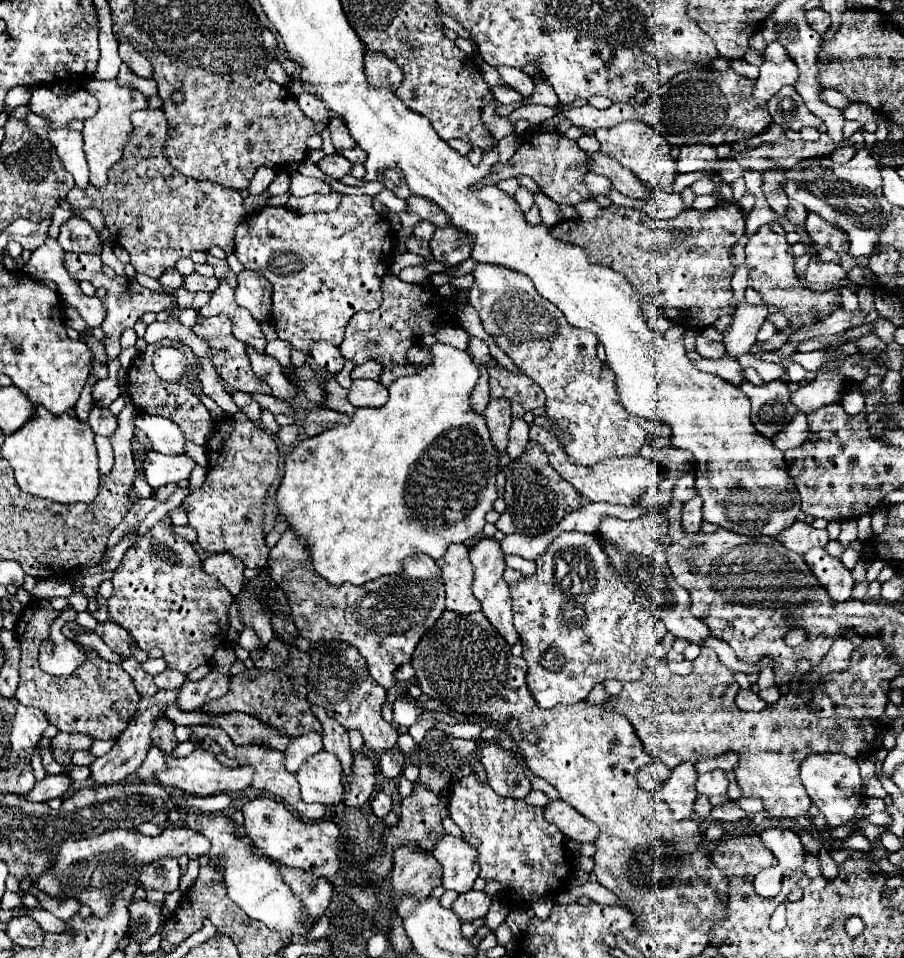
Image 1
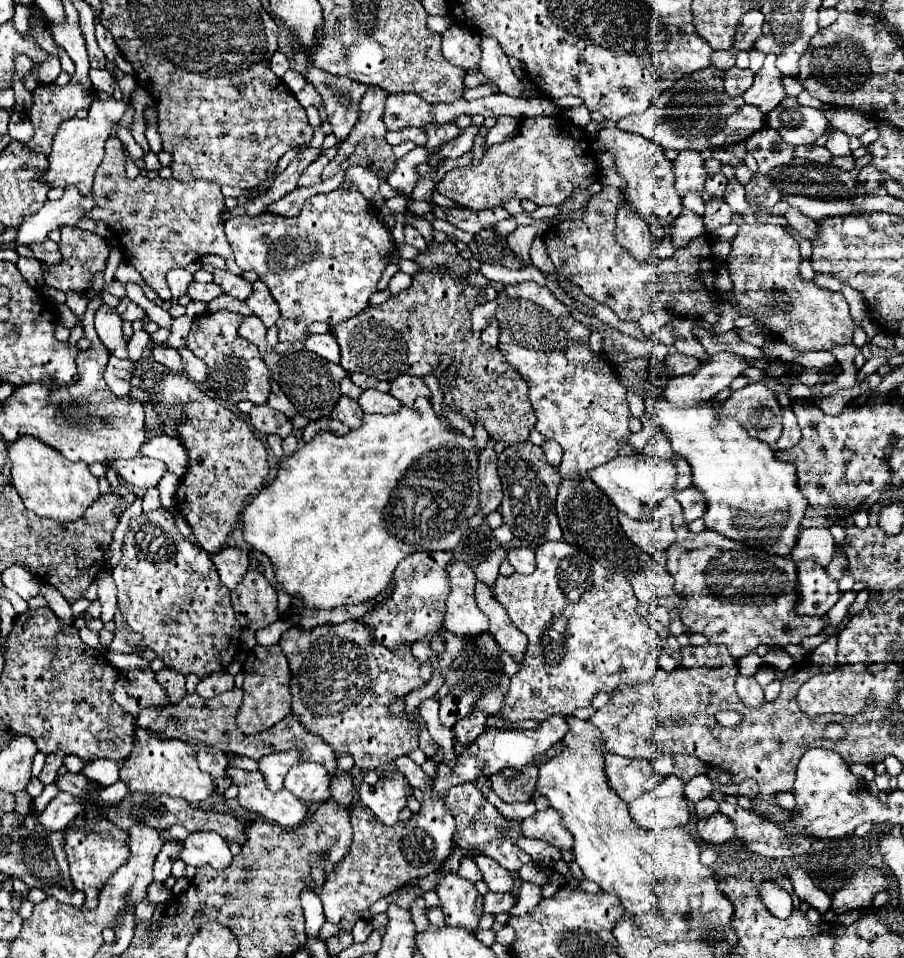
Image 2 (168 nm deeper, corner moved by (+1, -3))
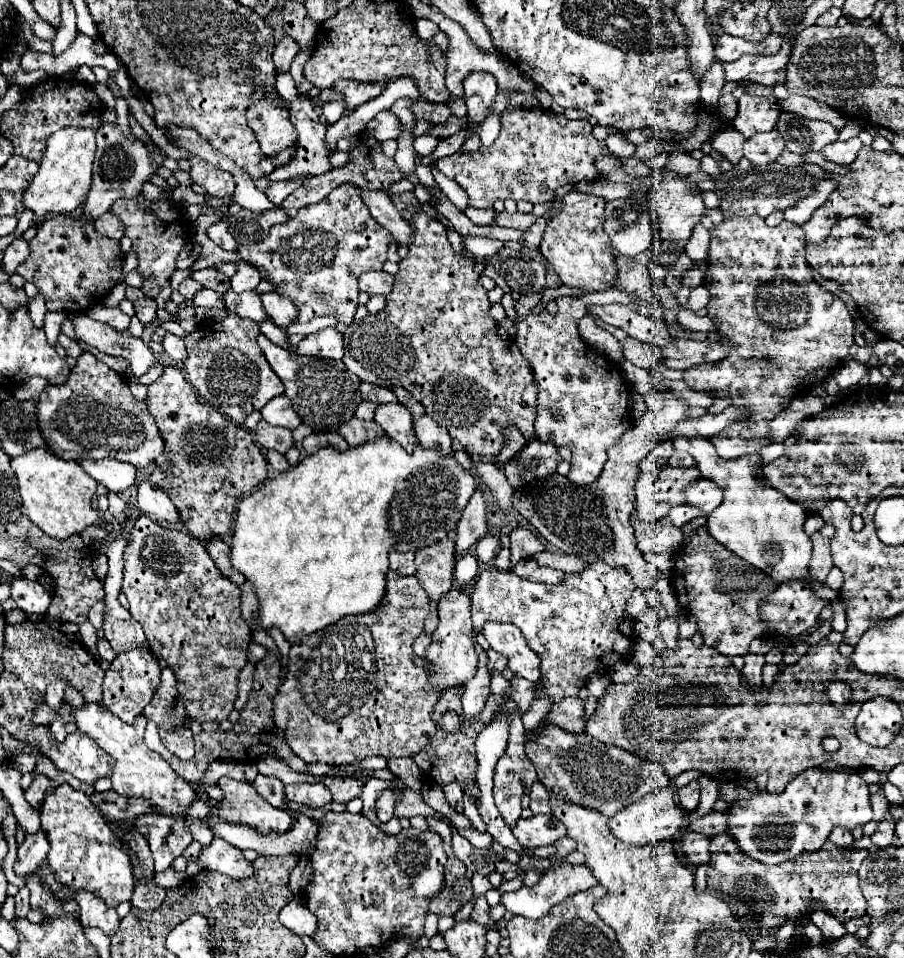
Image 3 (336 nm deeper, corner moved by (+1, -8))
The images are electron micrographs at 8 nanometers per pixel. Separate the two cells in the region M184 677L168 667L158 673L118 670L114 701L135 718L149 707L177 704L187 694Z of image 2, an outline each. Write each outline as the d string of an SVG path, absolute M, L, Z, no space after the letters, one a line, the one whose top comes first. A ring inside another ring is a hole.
M166 667L155 675L156 681L163 687L164 692L169 695L168 705L179 703L187 694L185 675L178 673L175 669Z
M118 670L118 682L114 690L114 701L130 713L138 717L144 709L158 709L168 705L169 695L156 681L156 673L137 670Z

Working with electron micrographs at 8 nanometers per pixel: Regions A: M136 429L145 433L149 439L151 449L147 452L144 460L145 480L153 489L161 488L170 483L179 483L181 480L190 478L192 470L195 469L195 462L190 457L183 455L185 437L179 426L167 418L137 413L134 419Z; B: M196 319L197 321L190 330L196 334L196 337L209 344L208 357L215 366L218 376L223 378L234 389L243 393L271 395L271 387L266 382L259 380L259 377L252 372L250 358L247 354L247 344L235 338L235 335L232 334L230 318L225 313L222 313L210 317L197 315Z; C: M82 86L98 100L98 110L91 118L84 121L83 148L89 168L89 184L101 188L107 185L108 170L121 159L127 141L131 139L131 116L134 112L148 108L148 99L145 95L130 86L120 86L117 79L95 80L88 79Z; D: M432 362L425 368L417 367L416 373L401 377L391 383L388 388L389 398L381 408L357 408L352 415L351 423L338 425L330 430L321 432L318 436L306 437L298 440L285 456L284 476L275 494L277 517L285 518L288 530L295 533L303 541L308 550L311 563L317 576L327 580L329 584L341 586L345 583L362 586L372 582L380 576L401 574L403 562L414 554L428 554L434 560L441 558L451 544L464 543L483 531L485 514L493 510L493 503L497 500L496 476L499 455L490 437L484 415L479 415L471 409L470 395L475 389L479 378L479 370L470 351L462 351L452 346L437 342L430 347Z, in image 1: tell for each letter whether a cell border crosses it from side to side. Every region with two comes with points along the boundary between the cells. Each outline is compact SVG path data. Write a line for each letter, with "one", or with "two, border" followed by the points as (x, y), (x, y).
A: two, border (150, 451), (153, 450), (169, 455), (181, 454)
B: one
C: one
D: one

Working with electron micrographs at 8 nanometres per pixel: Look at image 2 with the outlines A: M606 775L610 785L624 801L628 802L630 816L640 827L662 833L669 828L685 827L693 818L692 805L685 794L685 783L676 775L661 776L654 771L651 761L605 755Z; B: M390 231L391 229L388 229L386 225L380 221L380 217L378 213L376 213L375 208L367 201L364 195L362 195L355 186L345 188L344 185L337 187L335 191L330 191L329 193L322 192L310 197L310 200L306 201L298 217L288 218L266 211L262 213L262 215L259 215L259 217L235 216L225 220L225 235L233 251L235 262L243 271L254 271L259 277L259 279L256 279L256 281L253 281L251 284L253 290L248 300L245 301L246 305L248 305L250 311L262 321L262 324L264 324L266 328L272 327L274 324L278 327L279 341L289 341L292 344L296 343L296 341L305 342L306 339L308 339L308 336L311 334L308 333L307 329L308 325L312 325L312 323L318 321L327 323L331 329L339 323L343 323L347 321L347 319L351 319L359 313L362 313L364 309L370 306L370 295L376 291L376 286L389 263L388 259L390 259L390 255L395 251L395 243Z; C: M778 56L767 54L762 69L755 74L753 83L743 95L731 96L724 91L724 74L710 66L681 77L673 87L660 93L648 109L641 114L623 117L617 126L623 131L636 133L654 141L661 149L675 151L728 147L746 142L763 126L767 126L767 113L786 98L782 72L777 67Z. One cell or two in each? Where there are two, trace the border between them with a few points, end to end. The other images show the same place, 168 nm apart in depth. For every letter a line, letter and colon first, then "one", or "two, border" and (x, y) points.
A: two, border (664, 778), (652, 788), (628, 802)
B: two, border (259, 277), (278, 307), (279, 316), (275, 323)
C: two, border (742, 95), (742, 99), (745, 102), (757, 106), (765, 115)

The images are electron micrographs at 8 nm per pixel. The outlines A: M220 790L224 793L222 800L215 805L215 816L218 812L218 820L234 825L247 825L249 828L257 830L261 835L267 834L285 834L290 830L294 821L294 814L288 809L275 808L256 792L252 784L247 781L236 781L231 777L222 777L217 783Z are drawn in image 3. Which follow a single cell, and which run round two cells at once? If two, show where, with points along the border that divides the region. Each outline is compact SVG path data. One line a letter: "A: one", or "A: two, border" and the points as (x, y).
A: one

